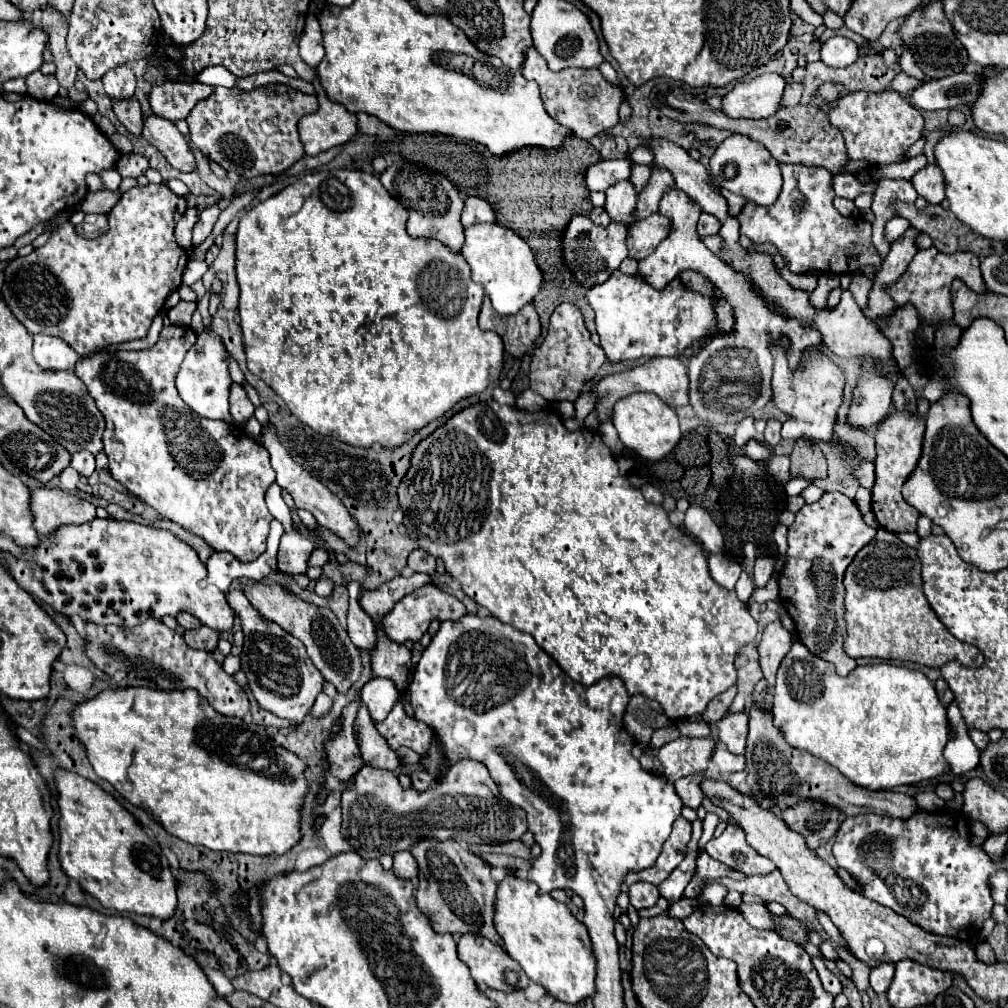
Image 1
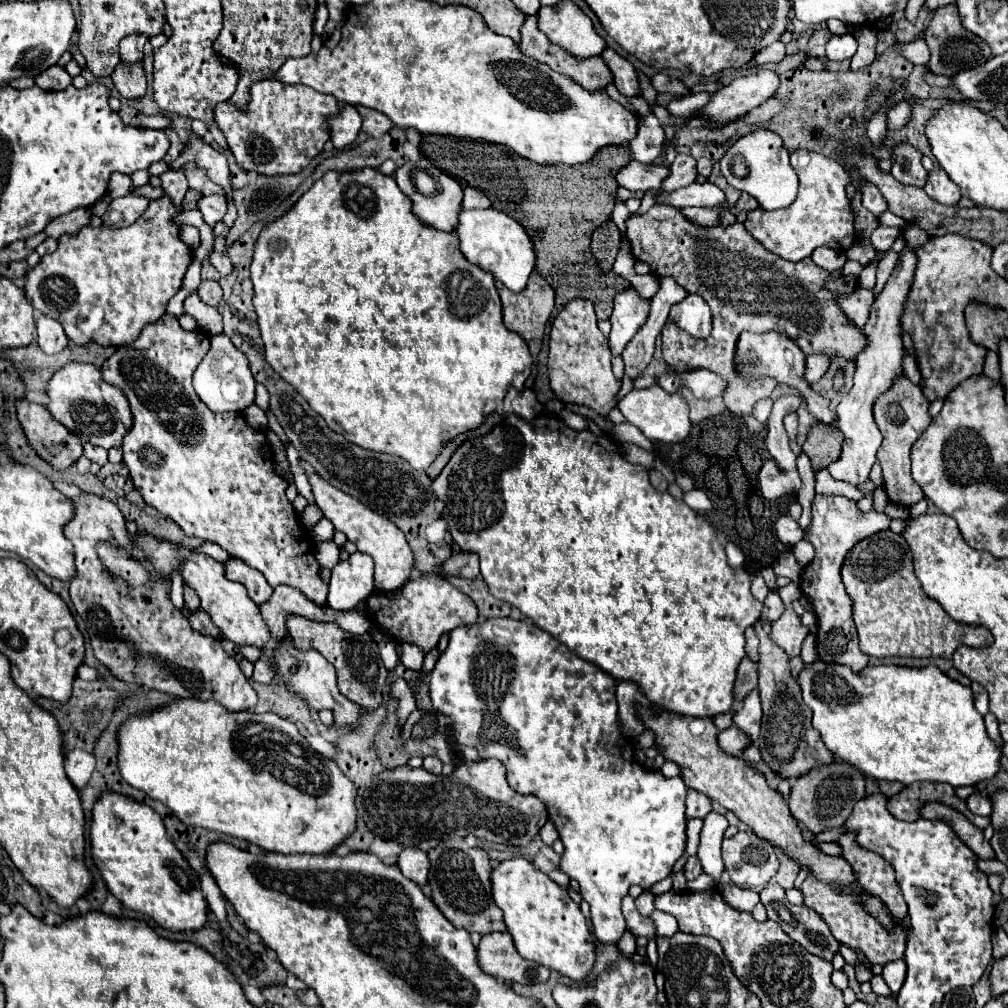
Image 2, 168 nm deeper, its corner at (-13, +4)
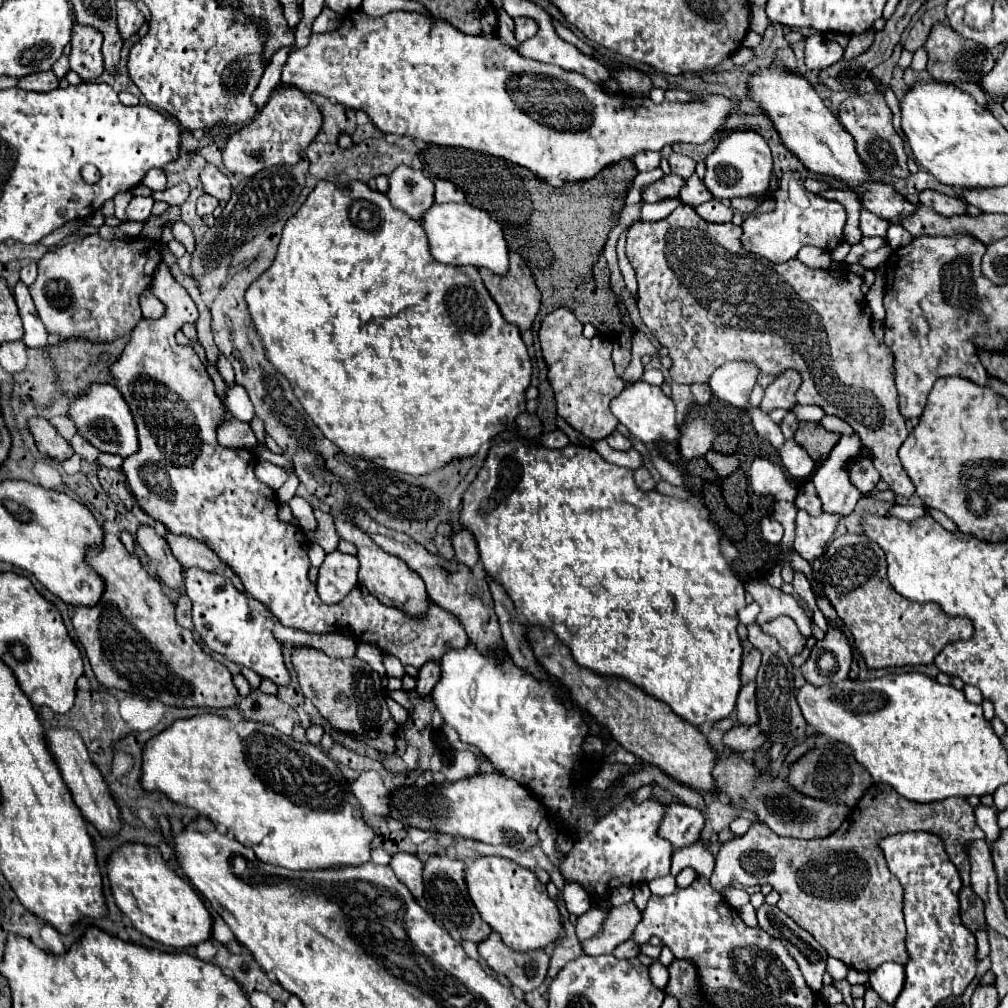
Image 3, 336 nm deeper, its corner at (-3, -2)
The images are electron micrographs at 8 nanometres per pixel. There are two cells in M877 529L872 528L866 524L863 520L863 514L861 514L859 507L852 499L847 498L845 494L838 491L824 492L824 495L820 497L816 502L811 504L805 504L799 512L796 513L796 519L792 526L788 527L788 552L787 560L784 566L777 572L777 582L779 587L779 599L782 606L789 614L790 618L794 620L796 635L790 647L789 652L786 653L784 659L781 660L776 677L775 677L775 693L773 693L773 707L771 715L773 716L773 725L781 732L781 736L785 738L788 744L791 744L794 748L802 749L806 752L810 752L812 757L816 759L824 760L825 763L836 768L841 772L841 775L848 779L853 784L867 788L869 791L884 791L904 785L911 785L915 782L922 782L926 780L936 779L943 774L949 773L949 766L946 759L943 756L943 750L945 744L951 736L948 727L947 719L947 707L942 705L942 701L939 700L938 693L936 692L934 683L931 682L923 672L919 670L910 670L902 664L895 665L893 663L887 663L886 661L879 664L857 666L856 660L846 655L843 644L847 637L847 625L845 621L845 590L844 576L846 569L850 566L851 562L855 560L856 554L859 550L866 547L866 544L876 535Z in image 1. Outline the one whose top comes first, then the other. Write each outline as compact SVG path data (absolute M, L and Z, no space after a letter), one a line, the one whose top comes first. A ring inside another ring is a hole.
M838 491L824 492L816 502L805 504L796 513L794 524L788 527L787 560L777 572L779 599L786 613L794 620L795 638L800 639L812 654L834 664L840 676L847 676L857 667L856 660L846 655L843 647L847 637L844 576L856 554L871 542L876 532L877 529L868 526L863 520L863 514L856 503Z
M794 638L776 673L771 715L774 727L780 730L788 744L824 760L841 772L845 779L869 791L893 791L900 786L949 773L943 756L944 746L951 736L947 707L942 705L934 683L923 672L910 670L902 664L884 661L857 666L847 676L840 676L834 664L815 656L800 639Z

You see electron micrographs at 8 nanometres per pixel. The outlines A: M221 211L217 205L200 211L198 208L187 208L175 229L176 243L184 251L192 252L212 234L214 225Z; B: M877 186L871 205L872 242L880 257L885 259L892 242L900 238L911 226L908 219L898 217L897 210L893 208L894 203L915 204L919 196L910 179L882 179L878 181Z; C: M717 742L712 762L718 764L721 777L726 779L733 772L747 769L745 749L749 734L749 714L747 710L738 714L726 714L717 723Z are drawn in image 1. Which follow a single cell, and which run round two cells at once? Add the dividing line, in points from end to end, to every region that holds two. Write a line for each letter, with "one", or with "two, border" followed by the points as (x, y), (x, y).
A: two, border (200, 211), (192, 229), (190, 241), (193, 247)
B: two, border (897, 217), (895, 215), (892, 217), (885, 224), (883, 230), (885, 238), (890, 245)
C: two, border (718, 744), (722, 744), (732, 753), (744, 755)

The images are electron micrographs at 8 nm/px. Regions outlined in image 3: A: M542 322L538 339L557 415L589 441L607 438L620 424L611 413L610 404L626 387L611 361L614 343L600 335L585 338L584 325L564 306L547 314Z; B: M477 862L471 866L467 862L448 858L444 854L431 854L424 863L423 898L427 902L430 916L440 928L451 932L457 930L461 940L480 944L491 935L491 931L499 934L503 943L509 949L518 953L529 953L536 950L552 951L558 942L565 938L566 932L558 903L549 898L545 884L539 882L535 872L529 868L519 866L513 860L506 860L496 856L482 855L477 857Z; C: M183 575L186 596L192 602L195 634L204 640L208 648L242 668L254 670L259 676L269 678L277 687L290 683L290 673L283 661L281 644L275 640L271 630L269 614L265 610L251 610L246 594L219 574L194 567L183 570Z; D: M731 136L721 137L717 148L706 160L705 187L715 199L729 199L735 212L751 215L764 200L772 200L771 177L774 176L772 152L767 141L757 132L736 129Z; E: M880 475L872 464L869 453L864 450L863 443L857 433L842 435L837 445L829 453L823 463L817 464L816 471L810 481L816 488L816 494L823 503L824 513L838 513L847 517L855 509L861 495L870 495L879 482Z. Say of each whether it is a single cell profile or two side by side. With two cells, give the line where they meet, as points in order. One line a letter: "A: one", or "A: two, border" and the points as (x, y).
A: one
B: two, border (467, 864), (463, 879), (466, 882), (468, 895), (479, 916), (492, 930)
C: one
D: two, border (730, 200), (737, 196), (755, 196), (762, 200)
E: two, border (863, 450), (847, 465), (847, 476), (861, 494)

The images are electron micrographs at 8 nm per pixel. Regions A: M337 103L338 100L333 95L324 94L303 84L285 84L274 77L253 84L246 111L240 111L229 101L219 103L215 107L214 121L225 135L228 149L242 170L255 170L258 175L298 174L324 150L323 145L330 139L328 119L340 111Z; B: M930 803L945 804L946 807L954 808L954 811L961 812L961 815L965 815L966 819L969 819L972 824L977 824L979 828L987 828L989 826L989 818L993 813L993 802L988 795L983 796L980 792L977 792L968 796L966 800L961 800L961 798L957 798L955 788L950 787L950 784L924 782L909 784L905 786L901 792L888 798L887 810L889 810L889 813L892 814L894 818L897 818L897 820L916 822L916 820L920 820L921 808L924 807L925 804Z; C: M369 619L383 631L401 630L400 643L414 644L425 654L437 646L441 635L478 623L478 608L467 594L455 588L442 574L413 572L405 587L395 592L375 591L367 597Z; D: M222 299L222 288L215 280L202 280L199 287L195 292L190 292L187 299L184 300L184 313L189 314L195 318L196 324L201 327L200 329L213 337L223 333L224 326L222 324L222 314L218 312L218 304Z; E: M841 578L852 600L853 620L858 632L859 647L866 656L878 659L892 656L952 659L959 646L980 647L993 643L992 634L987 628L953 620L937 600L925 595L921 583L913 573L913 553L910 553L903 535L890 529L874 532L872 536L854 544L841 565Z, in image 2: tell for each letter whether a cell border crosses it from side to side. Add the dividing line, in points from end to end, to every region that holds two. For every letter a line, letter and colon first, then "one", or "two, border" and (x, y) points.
A: one
B: two, border (966, 800), (965, 802), (970, 811), (988, 818)
C: one
D: two, border (196, 290), (198, 297), (204, 303), (216, 309)
E: one

